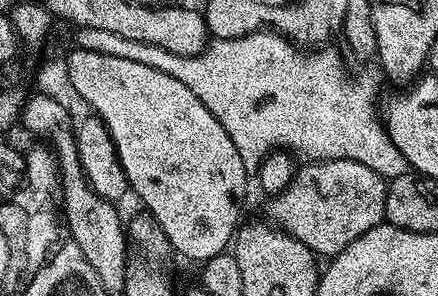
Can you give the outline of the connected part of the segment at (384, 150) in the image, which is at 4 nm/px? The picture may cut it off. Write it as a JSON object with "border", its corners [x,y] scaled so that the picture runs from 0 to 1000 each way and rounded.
{"border":[[[185,91],[171,111],[171,155],[185,172],[288,193],[288,206],[342,220],[342,233],[388,247],[388,260],[416,274],[516,436],[568,584],[591,581],[594,547],[626,510],[653,510],[694,544],[817,544],[879,611],[934,574],[886,459],[870,365],[858,365],[865,274],[840,240],[801,253],[785,216],[788,189],[776,189],[765,155],[701,172],[653,122],[605,98],[541,132],[484,132],[461,179],[409,186],[361,166],[361,152],[333,152],[333,139],[269,125],[244,98]]]}

